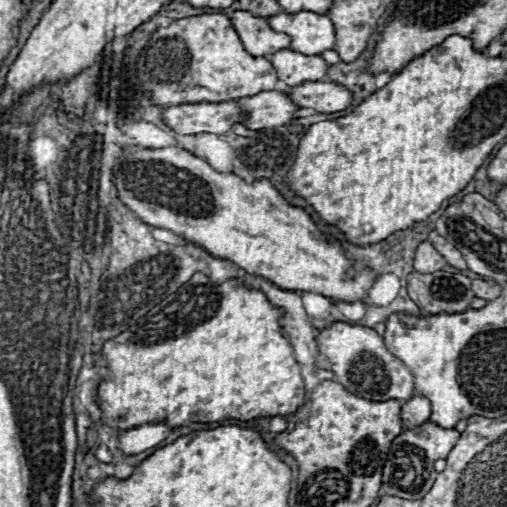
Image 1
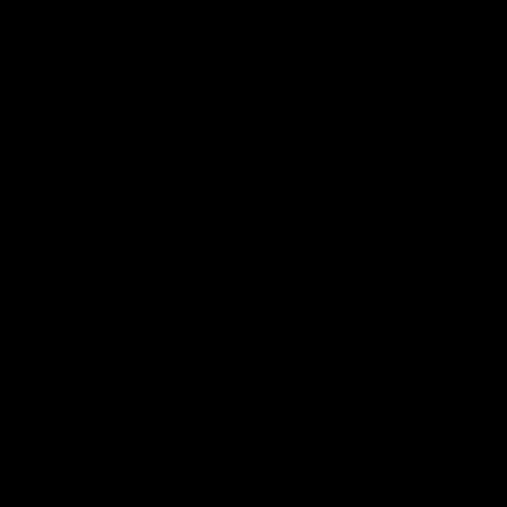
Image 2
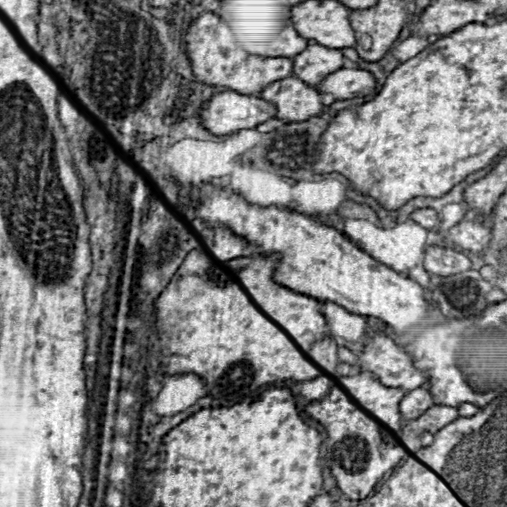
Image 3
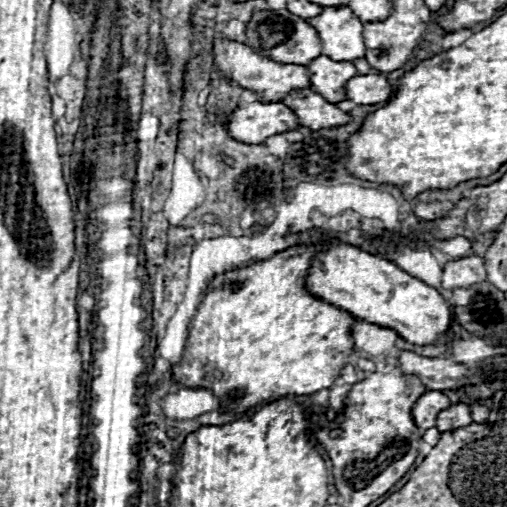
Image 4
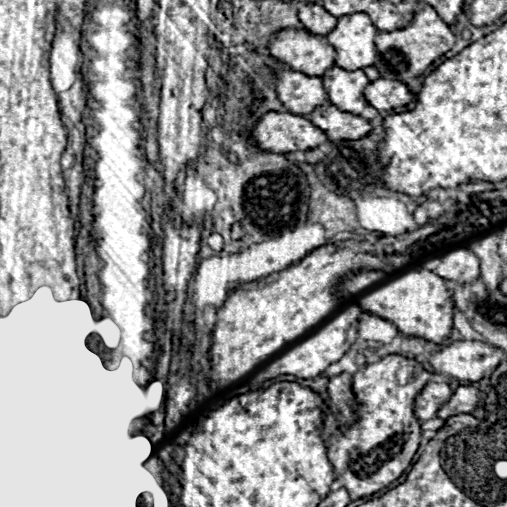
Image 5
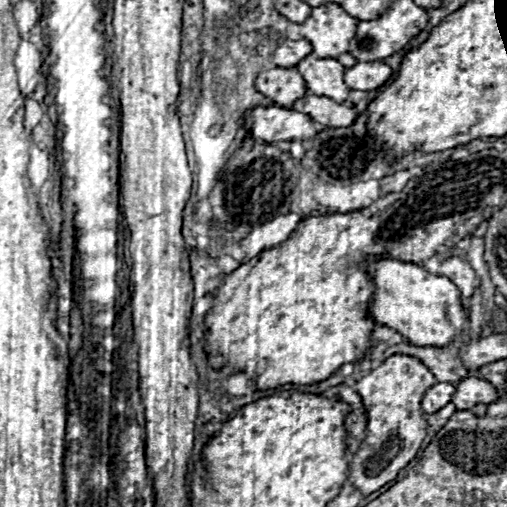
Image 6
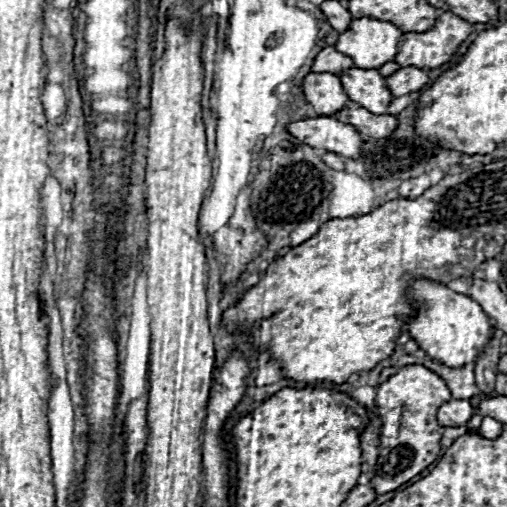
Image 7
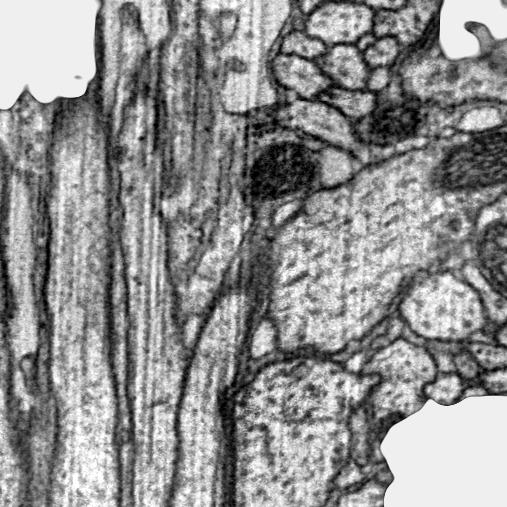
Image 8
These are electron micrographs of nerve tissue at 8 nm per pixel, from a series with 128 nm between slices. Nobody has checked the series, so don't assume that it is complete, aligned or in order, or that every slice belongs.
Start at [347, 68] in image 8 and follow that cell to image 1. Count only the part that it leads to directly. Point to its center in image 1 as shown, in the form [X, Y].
[290, 66]

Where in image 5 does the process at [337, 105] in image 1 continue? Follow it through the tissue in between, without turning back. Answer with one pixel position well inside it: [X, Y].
[384, 95]

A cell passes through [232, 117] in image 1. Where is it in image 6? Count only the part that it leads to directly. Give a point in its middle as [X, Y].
[269, 124]

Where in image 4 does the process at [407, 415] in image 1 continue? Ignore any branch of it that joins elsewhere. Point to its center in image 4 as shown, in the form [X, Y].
[424, 412]

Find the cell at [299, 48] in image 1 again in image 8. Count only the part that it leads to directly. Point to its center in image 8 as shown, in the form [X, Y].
[333, 23]

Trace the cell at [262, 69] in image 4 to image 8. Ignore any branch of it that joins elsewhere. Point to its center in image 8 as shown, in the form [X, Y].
[291, 70]

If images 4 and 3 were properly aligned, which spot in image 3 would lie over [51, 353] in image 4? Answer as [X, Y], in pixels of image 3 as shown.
[53, 334]

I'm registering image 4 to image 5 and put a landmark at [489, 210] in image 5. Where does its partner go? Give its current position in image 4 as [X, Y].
[482, 198]

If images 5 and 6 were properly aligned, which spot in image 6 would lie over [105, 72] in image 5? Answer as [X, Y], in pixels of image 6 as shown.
[73, 74]

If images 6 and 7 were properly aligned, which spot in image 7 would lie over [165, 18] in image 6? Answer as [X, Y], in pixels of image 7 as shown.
[197, 16]

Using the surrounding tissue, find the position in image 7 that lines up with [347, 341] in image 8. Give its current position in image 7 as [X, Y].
[369, 363]

